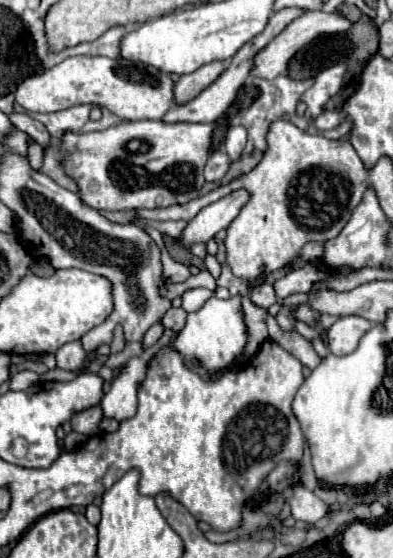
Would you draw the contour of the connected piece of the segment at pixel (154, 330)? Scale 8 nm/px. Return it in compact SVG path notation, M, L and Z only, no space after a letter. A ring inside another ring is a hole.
M157 321L157 323L155 323L153 327L149 327L149 331L145 333L145 337L143 337L143 345L145 345L145 347L155 345L155 343L161 339L161 335L163 335L163 323Z

